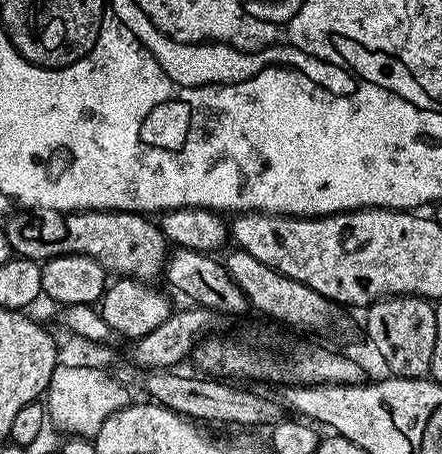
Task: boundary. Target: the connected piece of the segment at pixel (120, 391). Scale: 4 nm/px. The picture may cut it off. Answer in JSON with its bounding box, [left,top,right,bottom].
[46,363,129,438]

